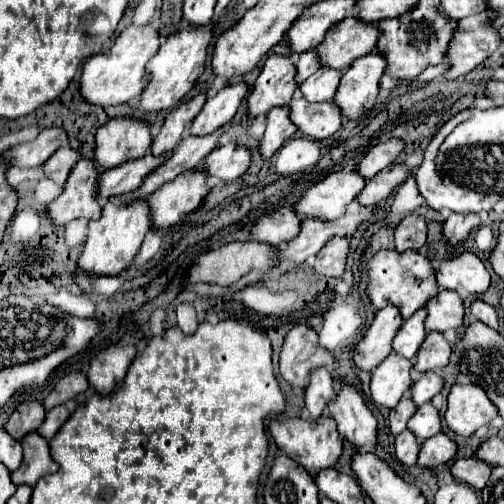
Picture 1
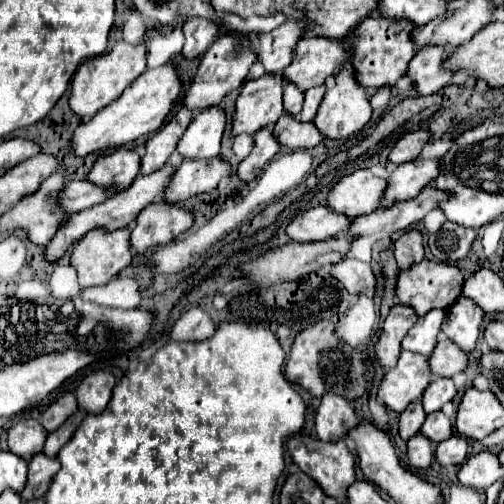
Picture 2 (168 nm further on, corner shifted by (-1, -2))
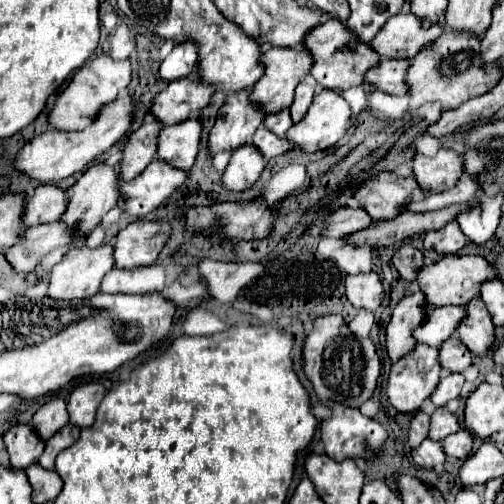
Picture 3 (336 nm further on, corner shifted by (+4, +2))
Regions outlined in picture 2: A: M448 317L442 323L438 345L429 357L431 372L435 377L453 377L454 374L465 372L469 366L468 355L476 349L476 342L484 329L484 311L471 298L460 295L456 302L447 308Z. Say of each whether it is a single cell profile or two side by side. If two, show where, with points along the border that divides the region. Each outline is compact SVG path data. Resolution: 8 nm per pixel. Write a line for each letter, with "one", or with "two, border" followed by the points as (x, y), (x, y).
A: two, border (442, 336), (447, 337), (468, 353)

